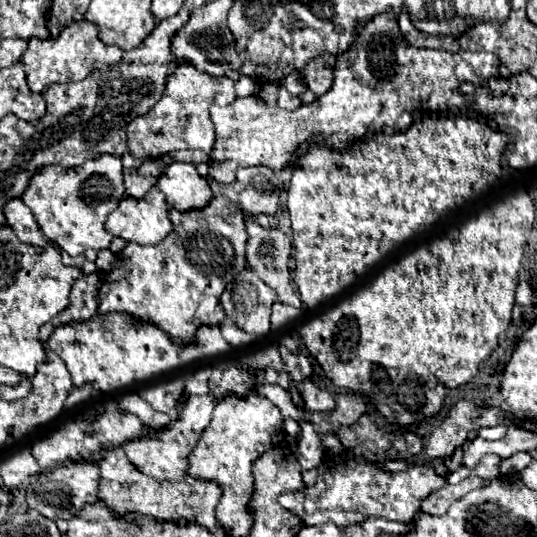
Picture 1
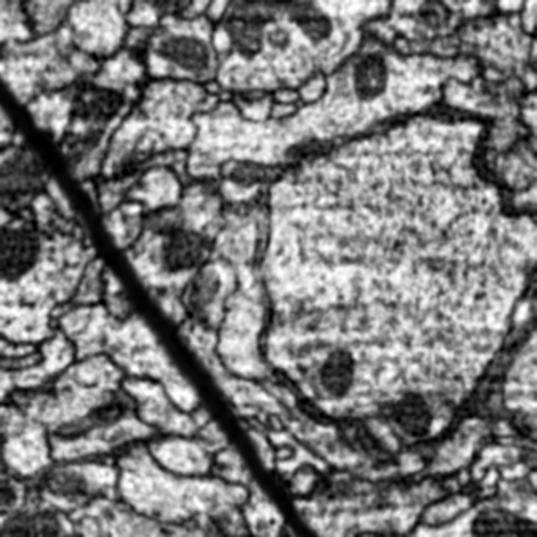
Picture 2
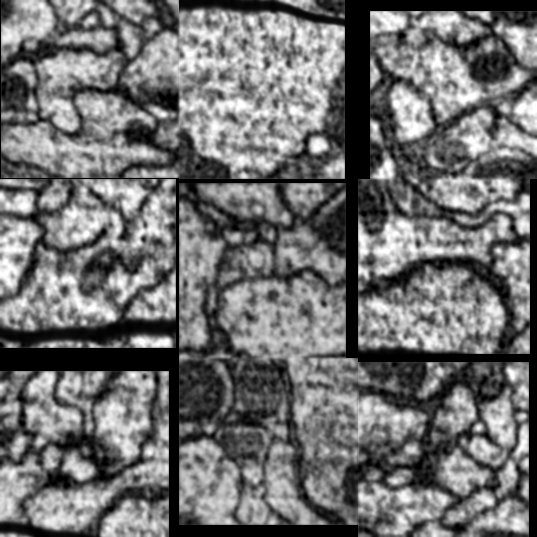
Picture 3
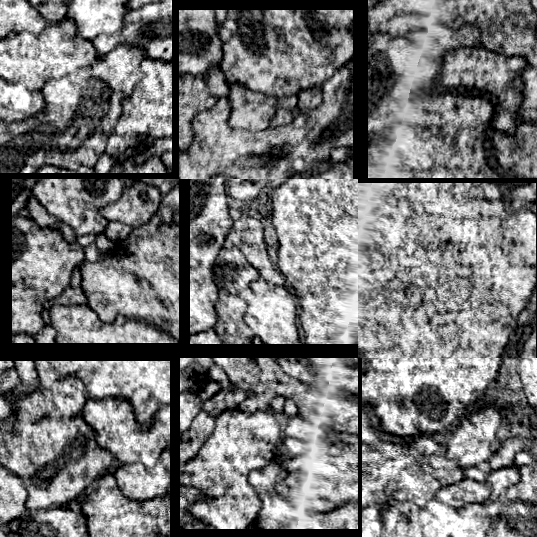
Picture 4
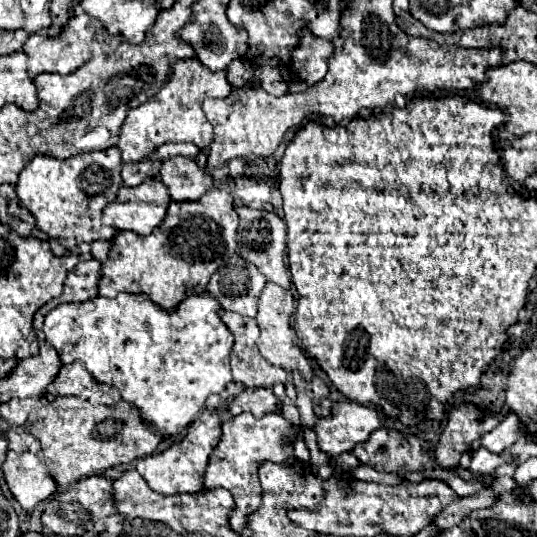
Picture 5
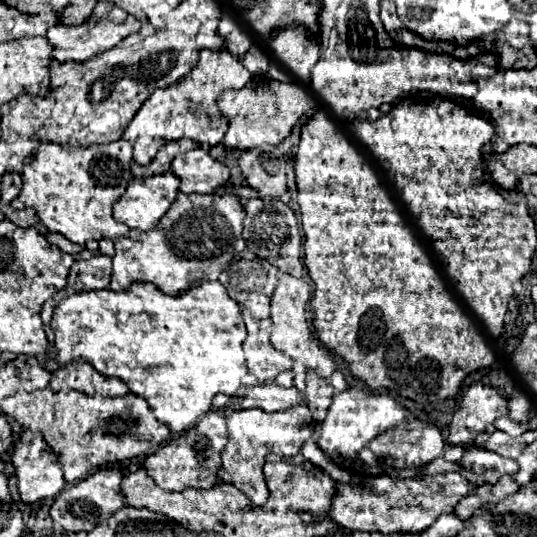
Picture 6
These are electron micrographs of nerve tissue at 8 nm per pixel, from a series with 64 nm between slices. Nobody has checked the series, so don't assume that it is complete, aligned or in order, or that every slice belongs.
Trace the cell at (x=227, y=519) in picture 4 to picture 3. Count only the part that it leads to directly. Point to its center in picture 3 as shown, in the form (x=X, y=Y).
(x=61, y=75)

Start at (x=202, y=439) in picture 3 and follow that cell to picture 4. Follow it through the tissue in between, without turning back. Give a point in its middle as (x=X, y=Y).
(x=113, y=365)

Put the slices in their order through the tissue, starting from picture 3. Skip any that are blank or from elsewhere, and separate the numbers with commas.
3, 6, 5, 1, 2, 4

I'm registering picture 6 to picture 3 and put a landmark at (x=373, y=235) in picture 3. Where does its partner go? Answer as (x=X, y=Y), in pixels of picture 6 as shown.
(x=362, y=61)

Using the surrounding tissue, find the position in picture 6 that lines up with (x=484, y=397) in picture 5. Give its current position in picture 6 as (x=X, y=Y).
(x=502, y=384)

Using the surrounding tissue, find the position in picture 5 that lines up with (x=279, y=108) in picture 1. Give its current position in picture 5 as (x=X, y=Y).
(x=273, y=98)

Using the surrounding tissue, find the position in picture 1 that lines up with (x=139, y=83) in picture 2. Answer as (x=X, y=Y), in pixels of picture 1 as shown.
(x=158, y=74)

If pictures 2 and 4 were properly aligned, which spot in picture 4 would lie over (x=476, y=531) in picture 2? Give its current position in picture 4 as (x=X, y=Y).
(x=501, y=517)

